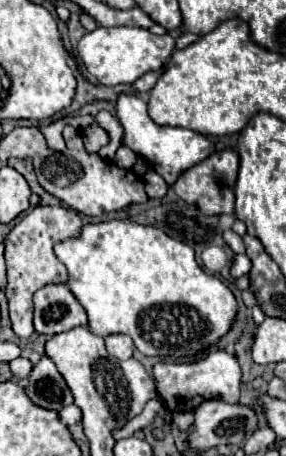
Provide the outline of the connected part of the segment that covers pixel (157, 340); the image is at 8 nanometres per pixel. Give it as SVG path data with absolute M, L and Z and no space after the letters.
M127 220L85 224L79 238L69 238L55 246L57 258L67 266L67 286L89 316L93 334L129 334L137 350L145 356L193 360L209 346L217 344L231 328L239 312L233 292L217 278L207 274L195 260L195 250L185 242L173 240L155 226L141 226Z

